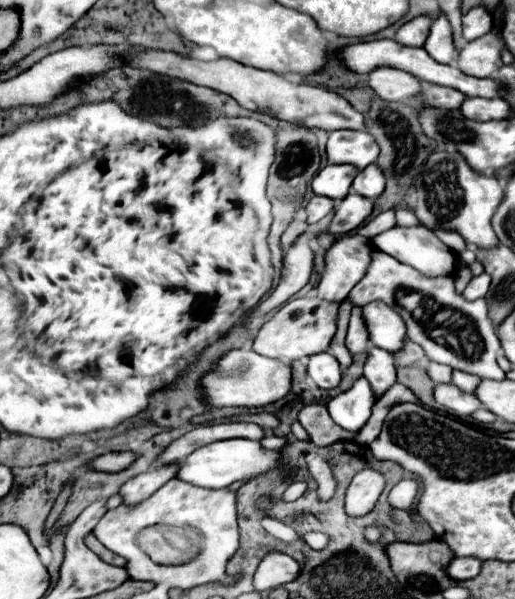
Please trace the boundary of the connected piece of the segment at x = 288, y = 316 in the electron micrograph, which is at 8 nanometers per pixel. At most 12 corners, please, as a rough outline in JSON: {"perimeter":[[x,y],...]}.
{"perimeter":[[290,300],[252,350],[290,364],[328,352],[338,304]]}

